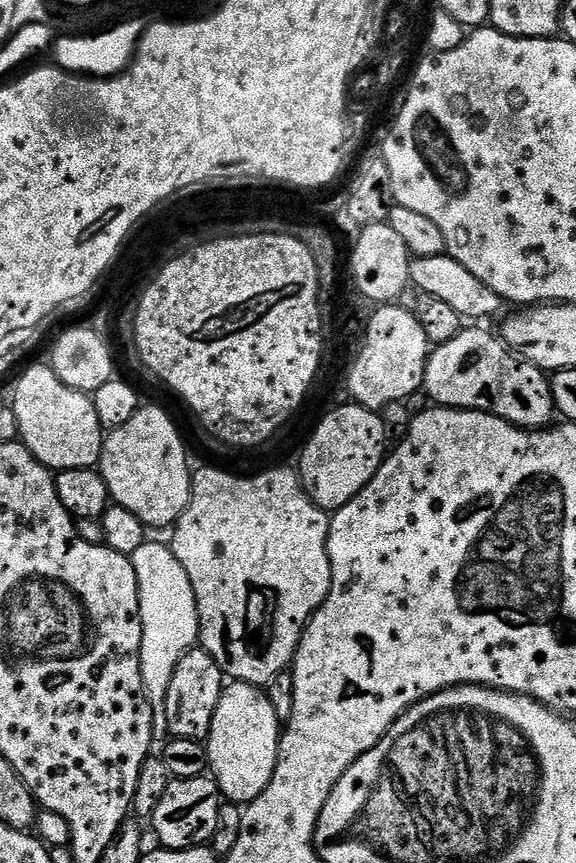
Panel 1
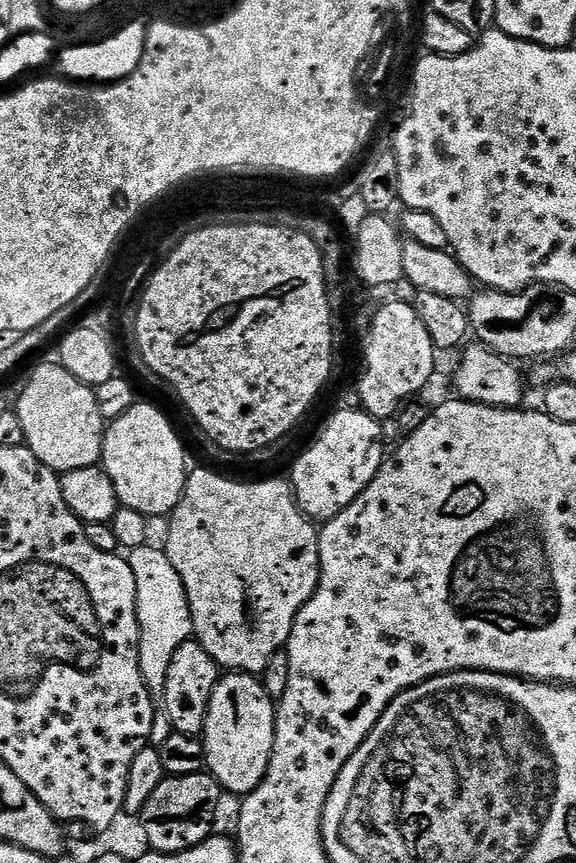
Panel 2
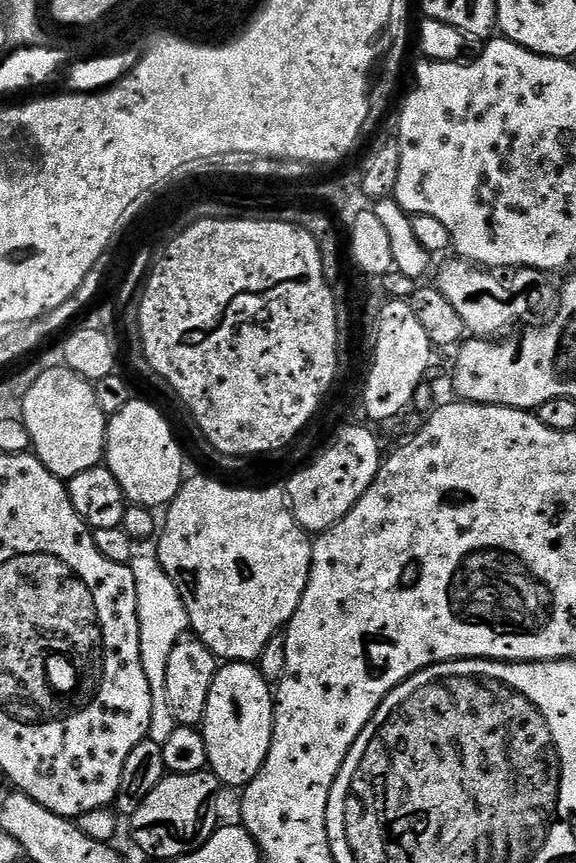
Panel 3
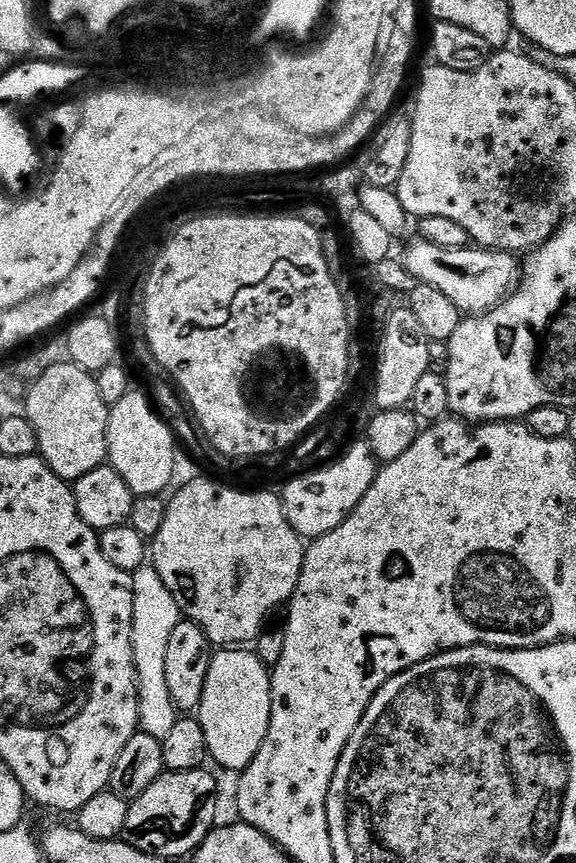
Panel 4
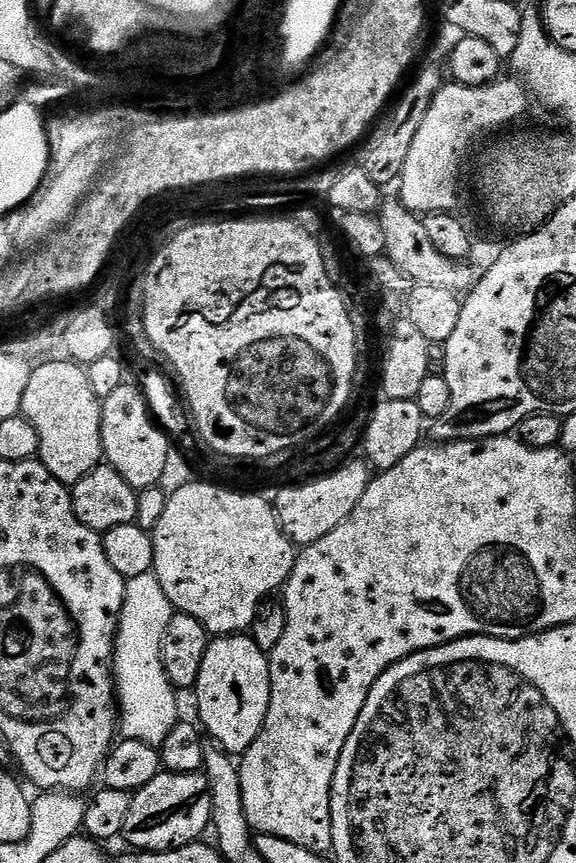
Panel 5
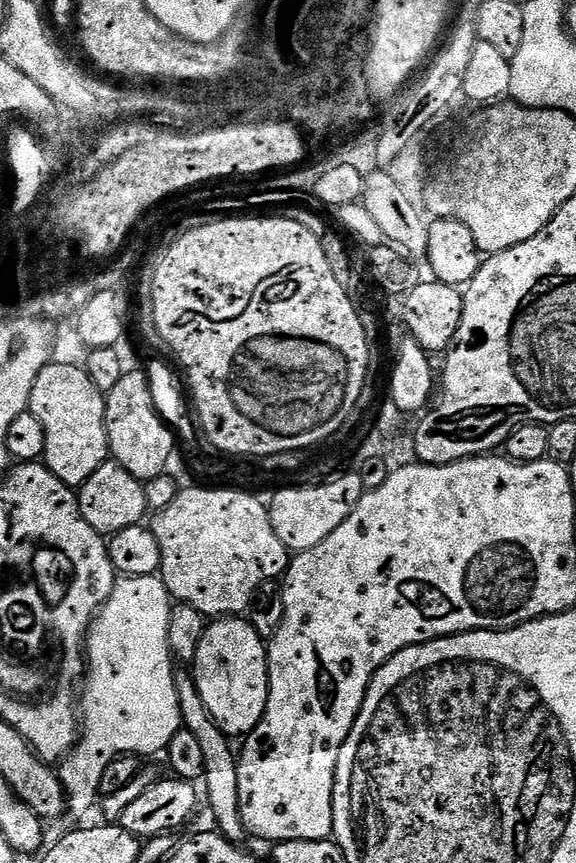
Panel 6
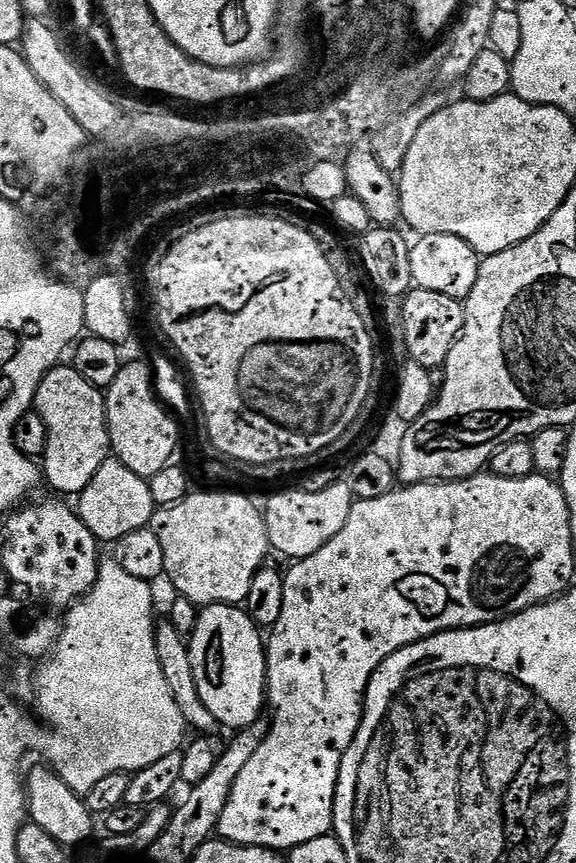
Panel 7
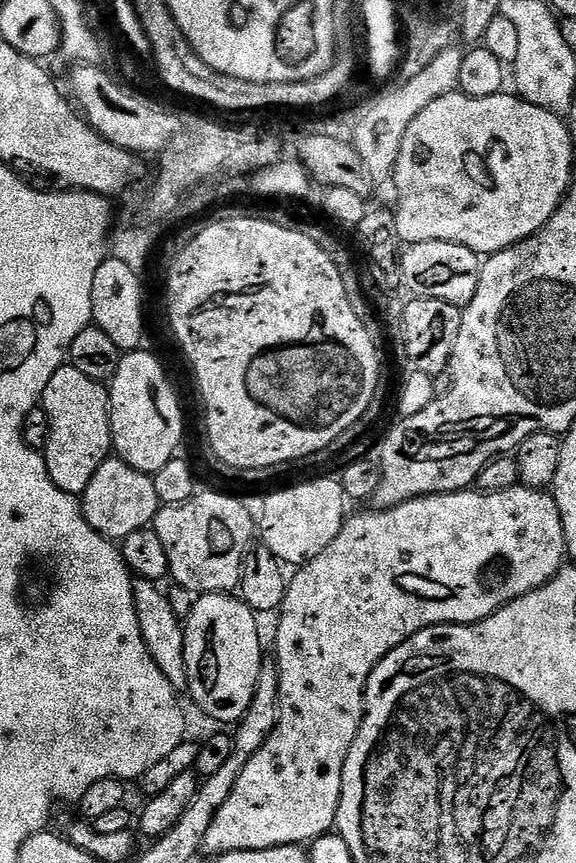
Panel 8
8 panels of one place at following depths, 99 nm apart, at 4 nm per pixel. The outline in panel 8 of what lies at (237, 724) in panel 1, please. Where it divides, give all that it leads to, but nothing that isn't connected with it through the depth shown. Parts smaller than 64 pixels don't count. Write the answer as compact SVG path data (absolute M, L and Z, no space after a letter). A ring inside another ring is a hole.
M210 592L201 595L197 599L196 605L192 607L192 612L188 616L188 619L183 621L184 637L186 638L186 670L188 671L188 686L186 689L187 695L192 695L192 700L209 716L212 720L217 720L220 726L235 725L246 714L246 710L250 706L250 702L254 698L254 690L256 689L256 683L258 682L258 674L260 673L260 666L262 663L262 657L260 657L260 628L256 625L258 620L257 613L253 612L243 600L237 598L232 594L225 594L223 592Z

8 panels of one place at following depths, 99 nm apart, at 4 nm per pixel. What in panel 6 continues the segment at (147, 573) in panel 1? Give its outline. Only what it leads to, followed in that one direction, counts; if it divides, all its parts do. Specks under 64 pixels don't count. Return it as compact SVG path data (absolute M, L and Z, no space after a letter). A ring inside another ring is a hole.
M159 575L147 576L146 578L120 576L117 579L110 598L96 613L95 620L92 621L92 625L88 628L86 637L86 679L83 681L82 691L78 696L78 708L82 713L82 731L79 733L75 748L68 753L66 759L59 765L58 774L60 778L70 777L77 783L87 783L91 776L101 776L105 772L106 766L110 766L110 762L114 762L119 756L145 758L144 756L152 756L155 752L163 753L167 749L170 738L174 738L174 734L181 731L182 721L180 719L178 690L176 689L176 672L174 671L170 644L166 638L166 633L170 626L170 614L172 613L173 603L172 597L168 594L168 587L165 586Z

